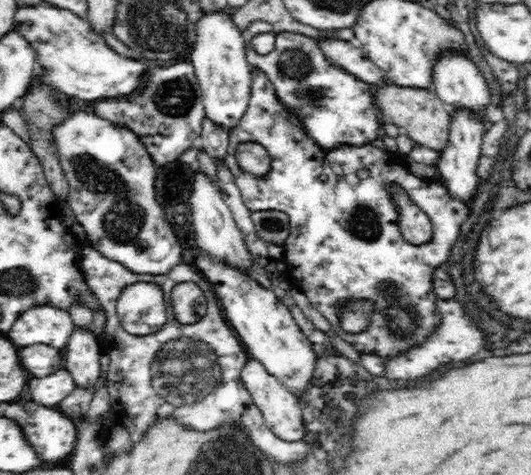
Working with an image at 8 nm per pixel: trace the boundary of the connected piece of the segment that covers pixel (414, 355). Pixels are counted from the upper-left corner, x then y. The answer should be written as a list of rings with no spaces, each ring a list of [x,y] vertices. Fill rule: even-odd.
[[[439,300],[439,314],[443,316],[443,324],[439,324],[439,332],[435,336],[427,336],[427,344],[423,348],[411,348],[407,356],[395,356],[393,358],[381,359],[385,376],[391,380],[423,380],[429,376],[437,366],[449,364],[449,362],[463,362],[465,358],[477,354],[485,346],[485,336],[483,332],[475,326],[477,320],[471,320],[465,314],[465,308],[461,302],[449,302],[449,300]]]

